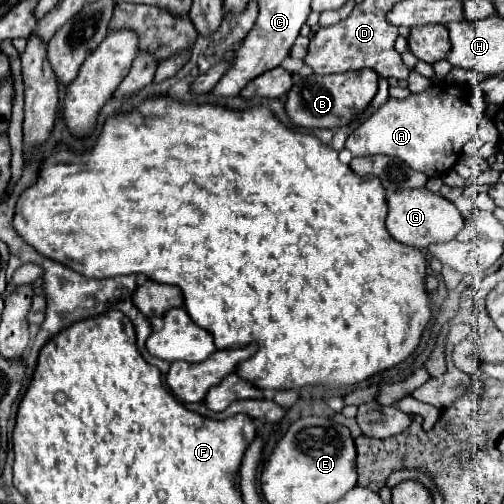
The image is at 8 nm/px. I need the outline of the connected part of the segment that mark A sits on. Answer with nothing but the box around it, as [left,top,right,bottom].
[346,85,486,177]

